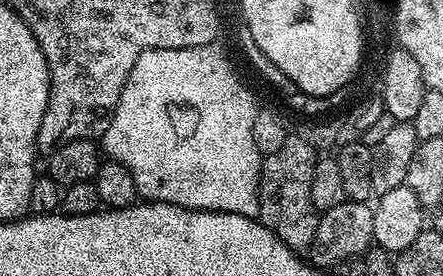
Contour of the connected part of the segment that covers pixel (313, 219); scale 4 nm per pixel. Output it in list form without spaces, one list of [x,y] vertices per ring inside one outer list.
[[[285,142],[275,153],[261,160],[259,181],[259,218],[261,223],[292,251],[308,252],[315,241],[319,212],[311,201],[311,173],[315,173],[319,155],[314,144]]]

